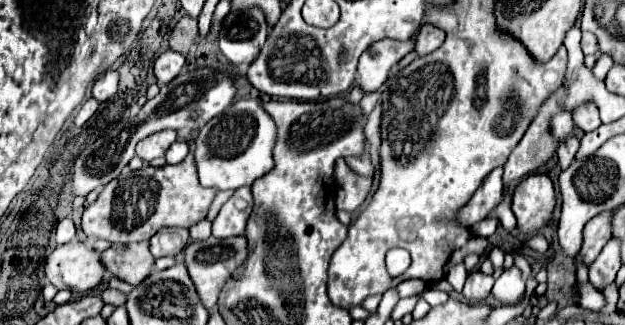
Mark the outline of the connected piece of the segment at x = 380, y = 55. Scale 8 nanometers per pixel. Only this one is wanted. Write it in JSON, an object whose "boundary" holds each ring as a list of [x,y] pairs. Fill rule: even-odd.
{"boundary":[[[419,29],[407,41],[381,39],[363,51],[363,55],[359,57],[359,67],[357,67],[357,83],[361,85],[361,89],[365,93],[377,91],[387,81],[391,69],[409,51],[413,51],[417,33],[419,33]]]}

